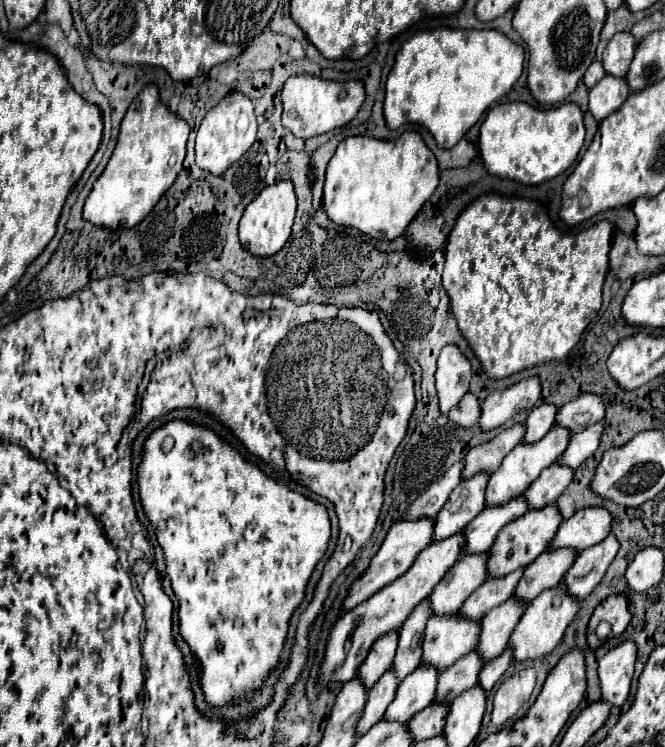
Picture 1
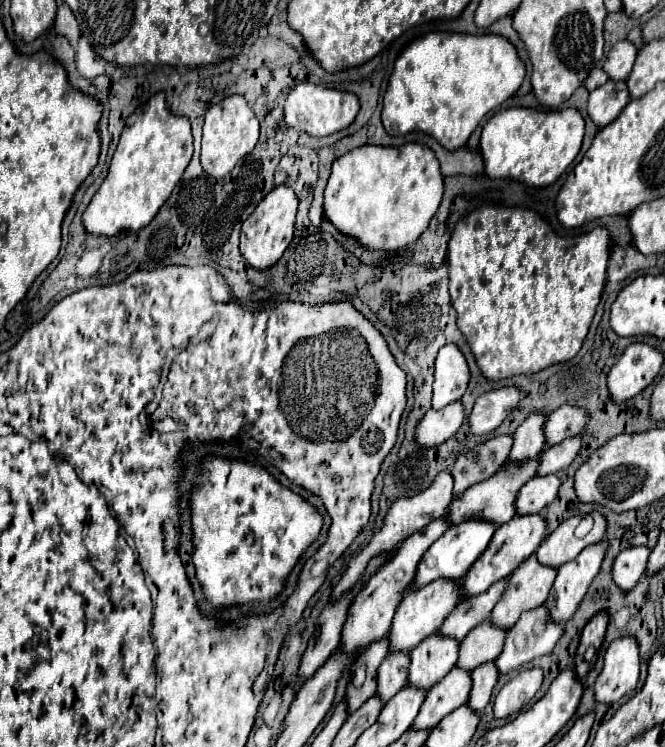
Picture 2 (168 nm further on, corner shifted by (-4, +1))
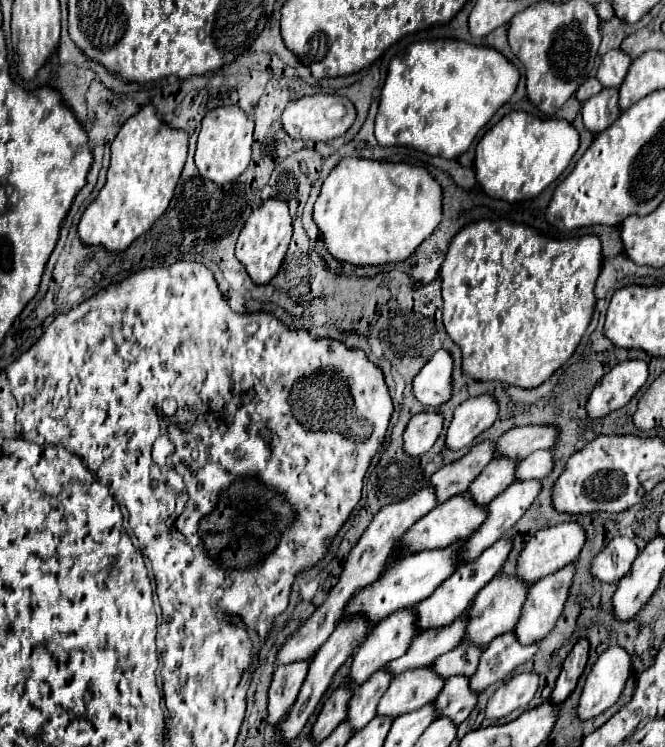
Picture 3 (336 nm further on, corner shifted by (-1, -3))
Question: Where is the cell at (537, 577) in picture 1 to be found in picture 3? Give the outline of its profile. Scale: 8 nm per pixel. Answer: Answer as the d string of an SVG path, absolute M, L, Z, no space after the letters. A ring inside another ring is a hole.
M494 577L490 583L486 583L466 611L468 629L466 629L464 639L468 643L472 643L474 647L484 649L496 635L510 633L512 627L516 625L516 619L520 617L520 607L524 605L526 589L528 589L528 585L524 585L516 577Z

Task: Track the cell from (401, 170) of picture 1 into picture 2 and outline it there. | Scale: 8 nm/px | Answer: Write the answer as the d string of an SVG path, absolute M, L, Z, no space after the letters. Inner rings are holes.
M361 145L333 163L325 189L325 217L369 249L401 249L413 243L437 213L443 195L439 161L427 145Z

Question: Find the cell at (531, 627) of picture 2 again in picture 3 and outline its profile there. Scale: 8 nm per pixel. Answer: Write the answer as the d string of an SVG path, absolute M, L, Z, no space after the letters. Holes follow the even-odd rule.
M512 633L498 635L492 639L488 647L484 647L480 655L480 665L476 673L470 677L470 689L480 693L496 681L502 681L508 673L512 673L520 663L528 661L536 653L538 645L520 647Z

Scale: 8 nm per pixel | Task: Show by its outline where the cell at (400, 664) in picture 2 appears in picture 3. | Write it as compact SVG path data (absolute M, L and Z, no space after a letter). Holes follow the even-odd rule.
M384 669L376 671L364 685L356 687L352 691L352 697L348 701L348 723L352 731L360 731L366 723L370 723L376 717L376 703L380 701L380 695L388 689L390 675L386 675Z

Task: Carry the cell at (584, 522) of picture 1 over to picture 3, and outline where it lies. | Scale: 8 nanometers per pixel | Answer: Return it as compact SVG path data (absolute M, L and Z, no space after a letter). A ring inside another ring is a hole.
M562 523L554 527L546 527L542 531L536 531L536 535L530 537L530 541L524 545L524 549L518 555L516 561L516 577L524 583L536 583L538 579L552 575L560 567L570 565L576 561L576 555L580 555L580 547L584 547L584 529L578 523Z

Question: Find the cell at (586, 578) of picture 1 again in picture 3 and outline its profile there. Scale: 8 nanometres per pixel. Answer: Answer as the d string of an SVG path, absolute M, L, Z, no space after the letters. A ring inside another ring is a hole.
M572 565L528 587L522 615L514 627L518 643L522 645L538 643L548 635L548 631L552 631L554 623L558 621L564 609L570 583L572 583Z

